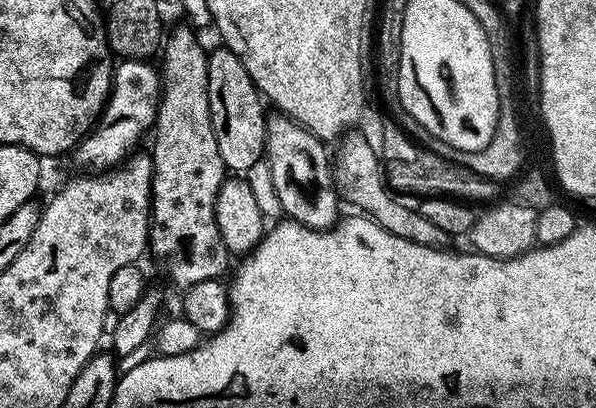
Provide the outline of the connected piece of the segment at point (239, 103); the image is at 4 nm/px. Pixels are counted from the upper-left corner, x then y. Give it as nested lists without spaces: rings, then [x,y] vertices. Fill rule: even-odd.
[[[224,45],[208,52],[207,61],[207,101],[211,101],[211,125],[215,129],[215,145],[219,145],[219,157],[223,157],[226,168],[233,173],[245,173],[256,162],[265,158],[265,120],[267,118],[266,104],[263,96],[251,81],[243,61],[234,51]]]

